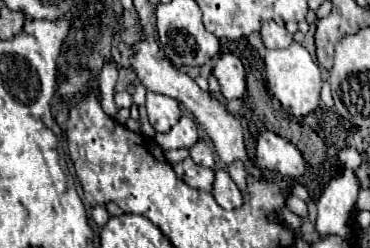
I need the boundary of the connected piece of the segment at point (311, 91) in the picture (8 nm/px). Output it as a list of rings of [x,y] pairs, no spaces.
[[[293,43],[287,49],[271,49],[265,55],[265,71],[267,71],[267,87],[281,101],[281,105],[291,111],[295,117],[305,117],[319,105],[319,89],[321,89],[321,71],[313,61],[309,51],[301,43]]]

